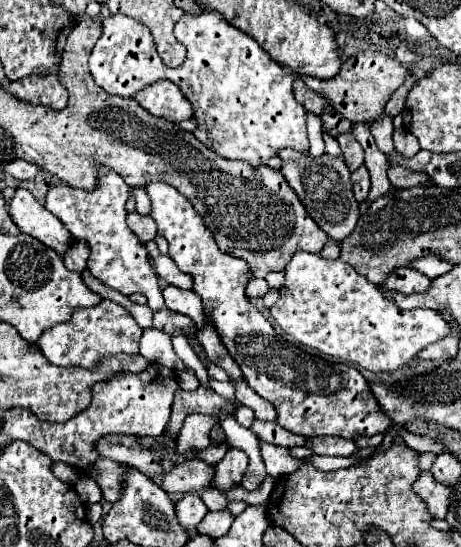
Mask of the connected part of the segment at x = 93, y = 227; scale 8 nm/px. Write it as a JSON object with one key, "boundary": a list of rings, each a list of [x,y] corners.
{"boundary":[[[98,165],[96,187],[92,191],[58,183],[48,187],[44,207],[64,223],[74,241],[84,241],[88,245],[88,271],[100,283],[120,291],[122,295],[130,295],[136,291],[144,293],[148,297],[148,307],[152,311],[160,311],[164,307],[164,299],[158,287],[158,275],[148,263],[148,251],[144,243],[140,243],[126,225],[124,205],[128,201],[128,195],[130,187],[124,183],[124,179],[116,171]]]}

